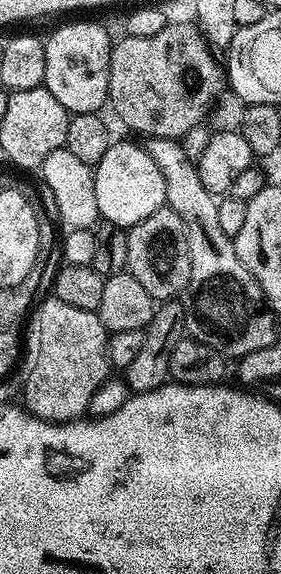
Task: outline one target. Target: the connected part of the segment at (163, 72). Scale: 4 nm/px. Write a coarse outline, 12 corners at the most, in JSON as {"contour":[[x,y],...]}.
{"contour":[[194,22],[116,42],[109,103],[131,131],[203,123],[225,71]]}

